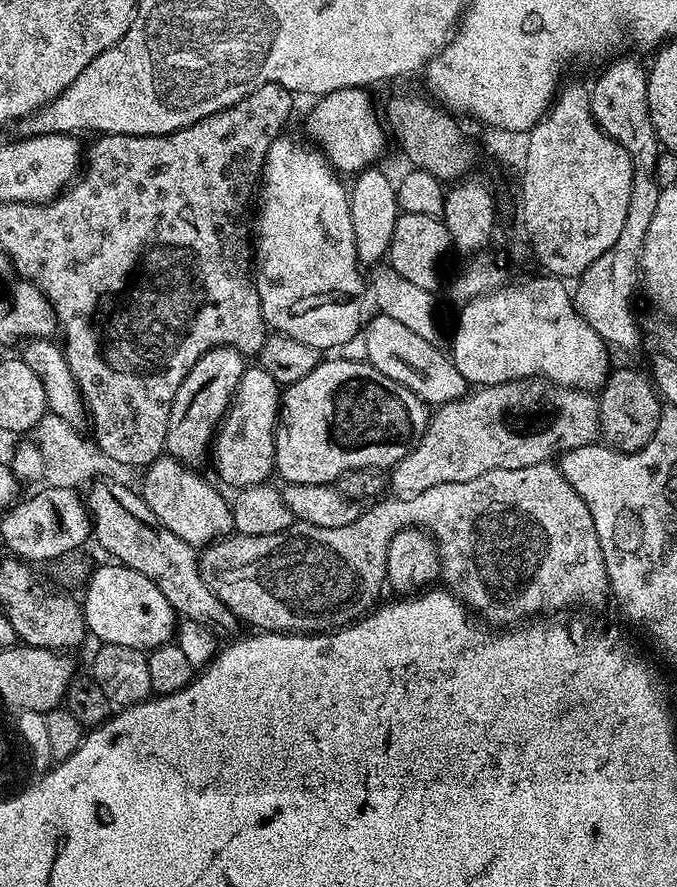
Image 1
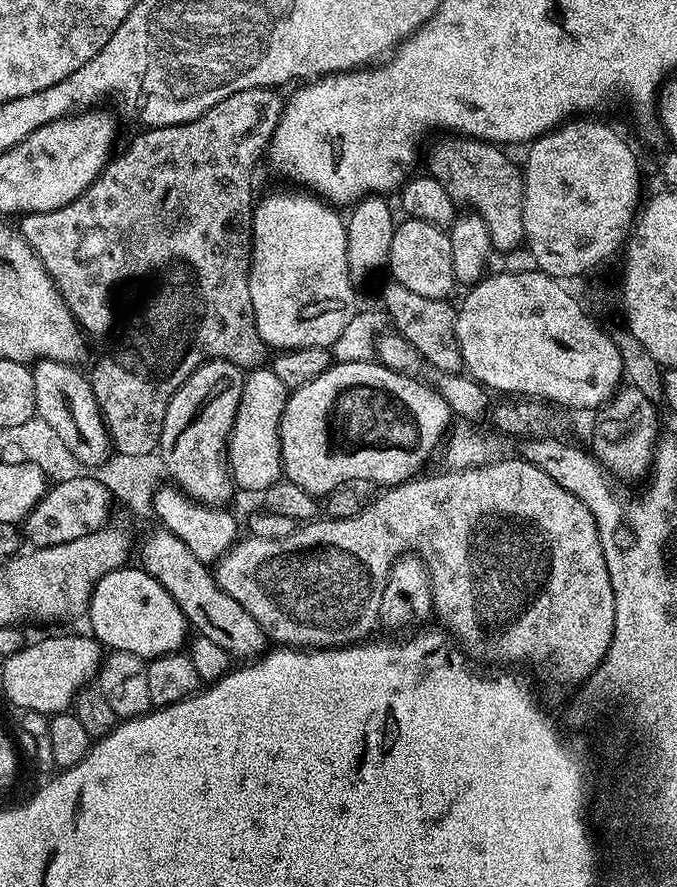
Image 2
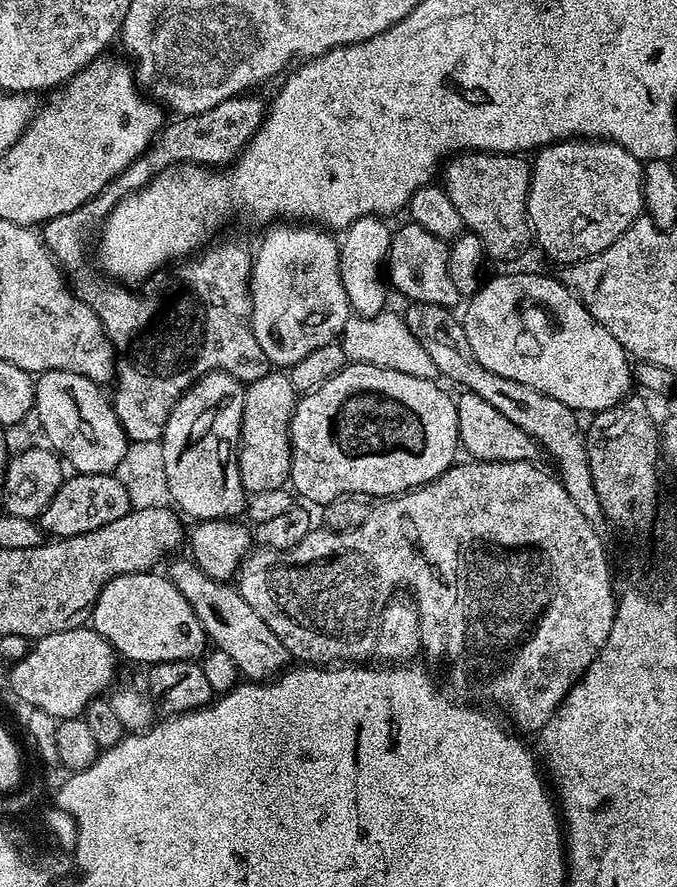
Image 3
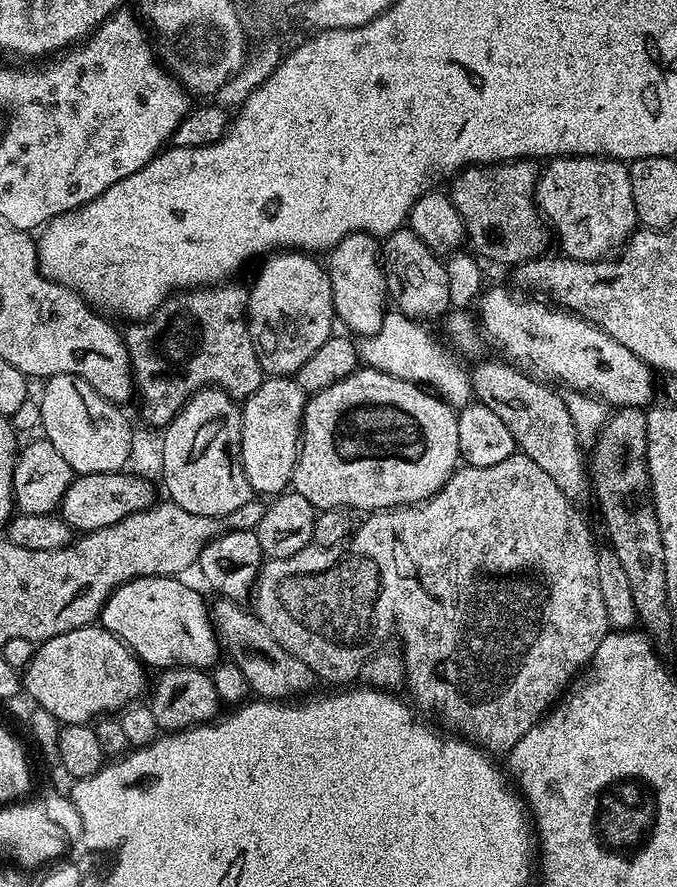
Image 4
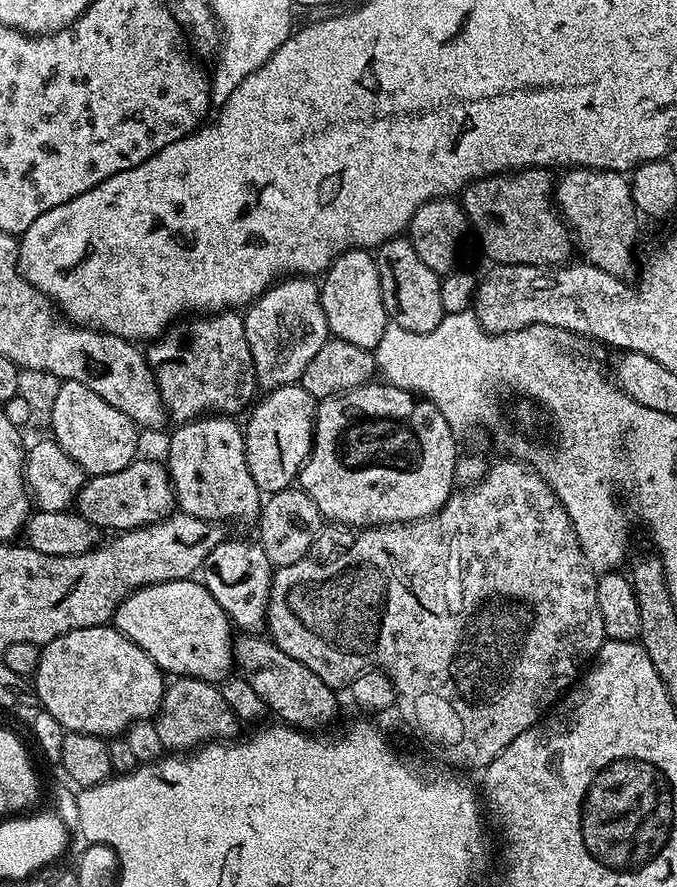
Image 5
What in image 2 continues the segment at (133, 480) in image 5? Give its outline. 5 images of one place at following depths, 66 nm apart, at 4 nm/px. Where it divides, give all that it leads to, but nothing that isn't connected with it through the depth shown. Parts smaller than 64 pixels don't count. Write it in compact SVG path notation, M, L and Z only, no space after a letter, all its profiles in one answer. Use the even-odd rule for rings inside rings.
M81 474L69 481L53 483L22 521L23 539L32 548L45 548L86 538L86 534L94 534L109 523L108 511L112 504L114 505L112 492L92 474Z

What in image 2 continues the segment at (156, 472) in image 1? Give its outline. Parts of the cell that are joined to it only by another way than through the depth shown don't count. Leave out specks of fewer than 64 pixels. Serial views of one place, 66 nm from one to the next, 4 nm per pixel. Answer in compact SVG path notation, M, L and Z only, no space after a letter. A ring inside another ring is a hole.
M171 482L160 484L153 496L151 507L154 515L156 514L157 518L164 523L161 524L163 531L173 532L182 542L186 542L190 554L194 554L198 562L209 566L215 565L221 556L225 556L235 546L241 535L235 518L227 512L228 510L224 506L201 504Z

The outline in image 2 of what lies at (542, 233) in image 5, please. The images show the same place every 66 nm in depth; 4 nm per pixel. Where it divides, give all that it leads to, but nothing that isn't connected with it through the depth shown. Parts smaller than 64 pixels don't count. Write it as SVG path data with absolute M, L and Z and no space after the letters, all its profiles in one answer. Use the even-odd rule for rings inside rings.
M444 134L441 137L441 140L433 142L428 152L427 175L442 182L446 194L450 194L457 205L475 212L482 222L486 222L486 230L490 230L492 246L497 253L510 251L512 244L524 240L524 178L521 165L515 164L501 145L490 144L487 140L474 140L471 136L459 134Z

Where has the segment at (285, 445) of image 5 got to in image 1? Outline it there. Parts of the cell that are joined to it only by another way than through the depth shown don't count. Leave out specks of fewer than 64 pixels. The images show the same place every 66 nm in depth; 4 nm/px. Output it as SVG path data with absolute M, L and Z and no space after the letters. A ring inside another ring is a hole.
M259 366L245 367L242 378L236 387L236 395L232 398L232 405L228 407L228 413L220 422L220 427L214 437L214 447L210 452L210 464L216 467L220 475L221 485L229 484L232 490L241 488L253 488L265 483L268 475L276 472L276 422L280 414L280 397L282 386L266 374Z

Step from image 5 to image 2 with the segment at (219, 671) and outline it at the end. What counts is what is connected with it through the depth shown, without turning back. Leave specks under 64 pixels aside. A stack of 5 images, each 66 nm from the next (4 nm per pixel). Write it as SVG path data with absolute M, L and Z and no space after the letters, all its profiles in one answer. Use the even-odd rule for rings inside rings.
M139 566L119 568L97 582L92 591L92 600L88 603L86 620L92 623L91 635L99 640L105 649L114 652L126 650L129 654L138 654L145 658L181 651L190 636L189 622L182 614L178 602L174 602L174 598L166 594L162 582L150 578L150 574L146 574Z

